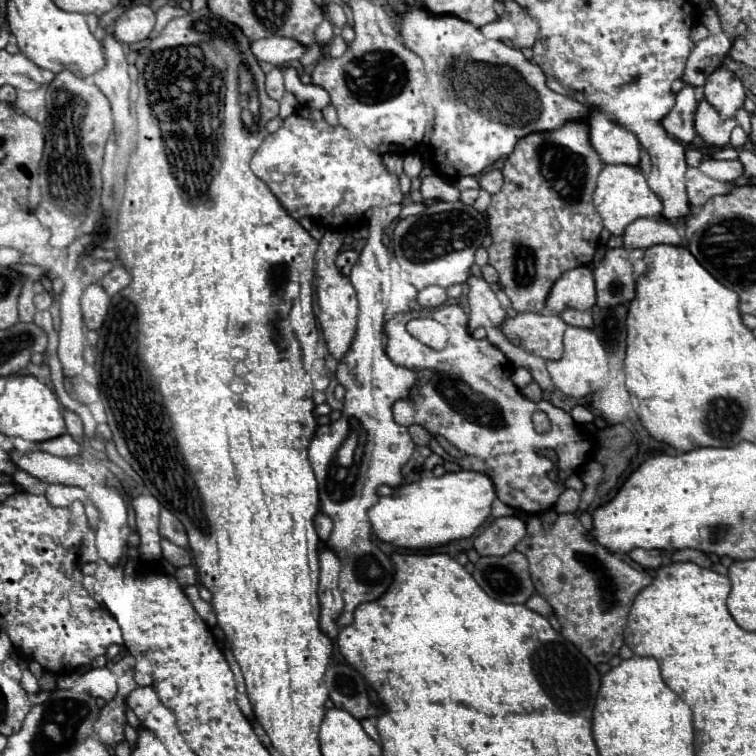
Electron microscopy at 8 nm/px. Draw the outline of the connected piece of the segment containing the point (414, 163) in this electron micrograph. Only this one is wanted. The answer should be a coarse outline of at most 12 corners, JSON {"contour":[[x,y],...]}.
{"contour":[[408,155],[404,159],[404,173],[418,177],[422,171],[420,155]]}

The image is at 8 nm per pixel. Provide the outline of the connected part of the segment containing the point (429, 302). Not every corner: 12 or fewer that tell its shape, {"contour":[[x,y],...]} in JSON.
{"contour":[[432,285],[418,293],[422,307],[440,307],[448,301],[444,287]]}

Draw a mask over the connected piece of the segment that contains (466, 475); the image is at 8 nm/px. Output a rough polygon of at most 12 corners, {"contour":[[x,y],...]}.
{"contour":[[484,473],[422,475],[368,509],[402,549],[472,537],[490,515]]}

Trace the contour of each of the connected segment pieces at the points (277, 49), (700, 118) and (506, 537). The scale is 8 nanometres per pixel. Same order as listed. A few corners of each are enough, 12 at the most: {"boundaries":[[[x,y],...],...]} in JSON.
{"boundaries":[[[268,37],[250,43],[258,61],[284,65],[306,53],[288,37]],[[706,99],[694,113],[696,133],[706,143],[728,145],[734,117],[722,119]],[[518,517],[494,519],[476,539],[480,557],[504,557],[524,537]]]}

